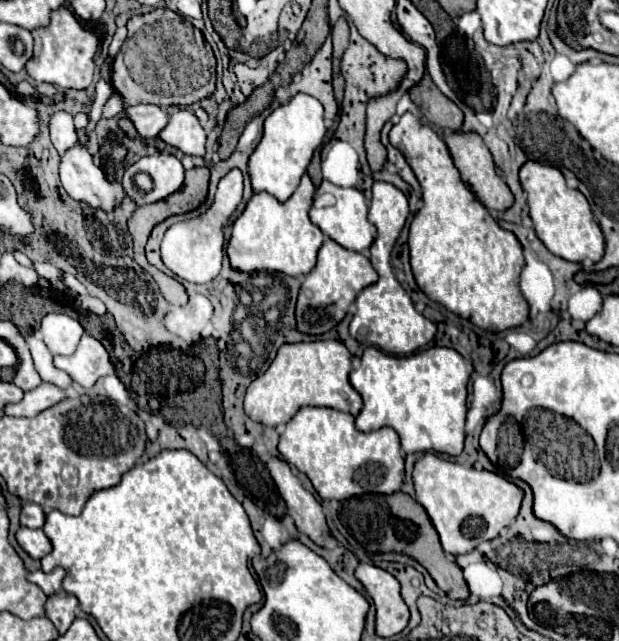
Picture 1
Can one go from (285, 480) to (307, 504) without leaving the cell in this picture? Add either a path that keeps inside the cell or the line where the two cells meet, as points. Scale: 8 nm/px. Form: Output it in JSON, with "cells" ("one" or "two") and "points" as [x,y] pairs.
{"cells":"one","points":[[306,501]]}

